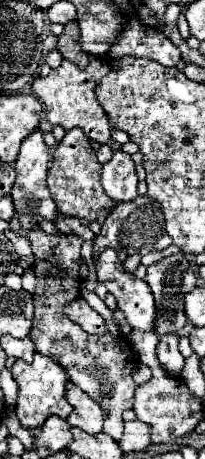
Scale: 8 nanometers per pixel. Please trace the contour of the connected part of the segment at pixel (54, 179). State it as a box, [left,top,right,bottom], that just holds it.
[47,127,115,221]

